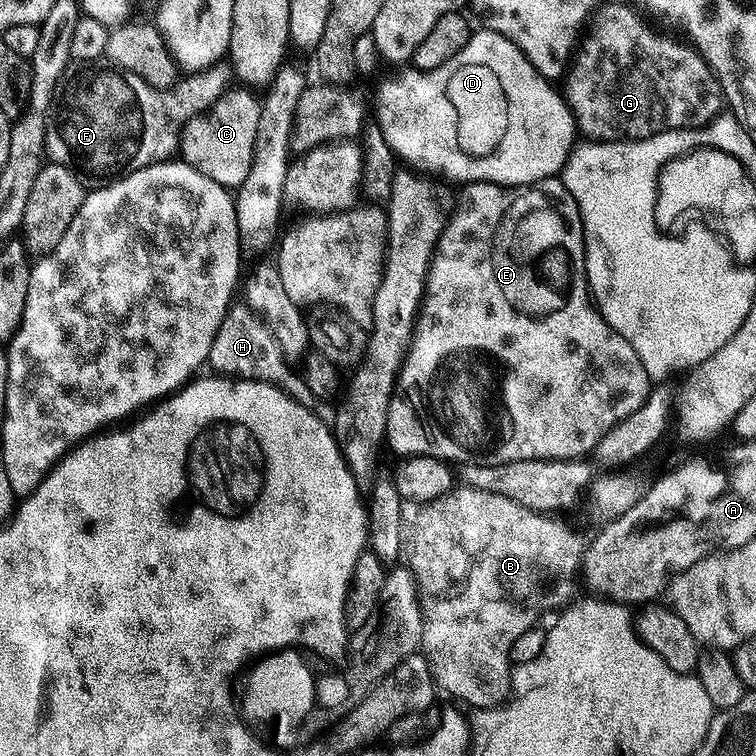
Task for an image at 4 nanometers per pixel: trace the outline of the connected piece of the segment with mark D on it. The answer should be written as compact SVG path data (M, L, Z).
M476 30L466 42L466 46L462 46L462 50L458 50L458 54L454 54L454 58L450 58L450 62L446 62L429 72L421 72L415 66L408 66L405 72L390 77L376 92L376 116L374 116L374 120L375 123L379 124L386 142L392 147L392 155L403 163L405 160L409 164L405 164L409 169L415 170L425 177L441 176L444 180L457 180L457 185L460 186L475 184L478 180L485 180L488 184L503 184L505 186L537 184L539 180L556 178L563 173L564 164L568 161L568 156L578 140L578 129L572 112L568 109L568 103L557 89L556 92L552 89L552 84L553 81L542 75L524 57L524 52L518 50L518 46L514 46L514 42L510 42L497 32Z

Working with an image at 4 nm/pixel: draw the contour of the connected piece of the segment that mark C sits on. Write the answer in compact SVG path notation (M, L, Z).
M240 91L244 92L238 93L236 97L232 97L232 94L225 95L207 112L195 116L180 133L178 145L183 163L206 174L206 178L214 178L214 182L229 190L239 189L240 184L246 182L246 174L250 174L256 145L256 127L260 117L257 97L255 100L251 91Z

